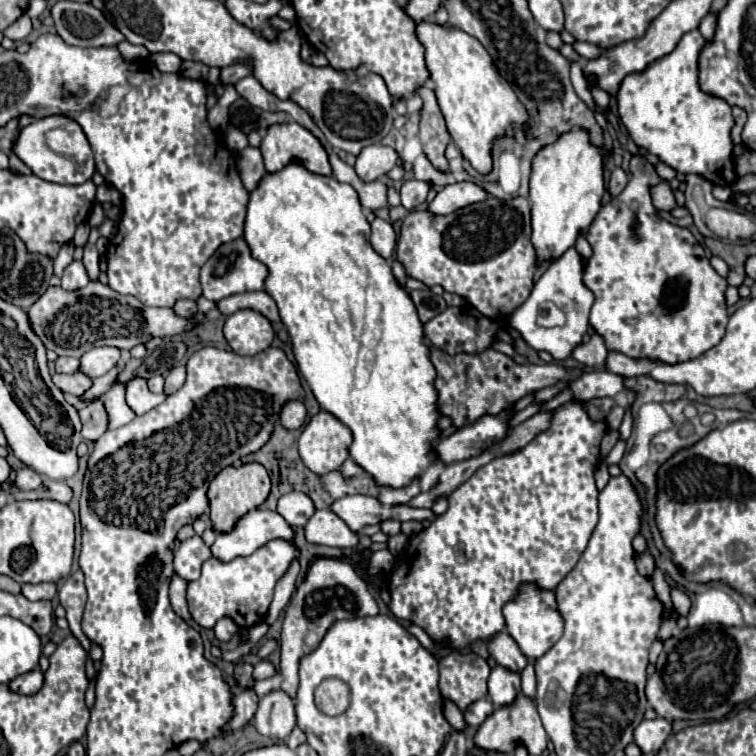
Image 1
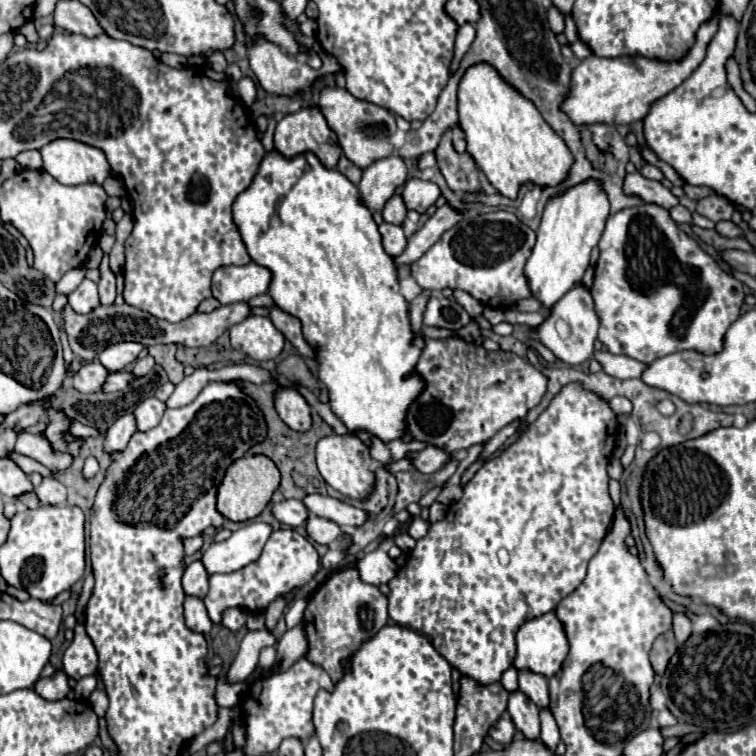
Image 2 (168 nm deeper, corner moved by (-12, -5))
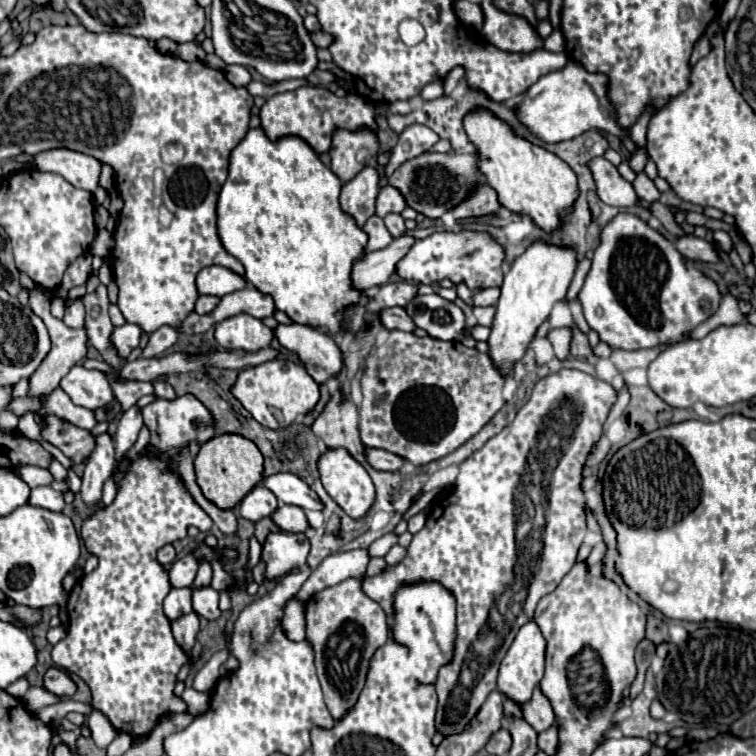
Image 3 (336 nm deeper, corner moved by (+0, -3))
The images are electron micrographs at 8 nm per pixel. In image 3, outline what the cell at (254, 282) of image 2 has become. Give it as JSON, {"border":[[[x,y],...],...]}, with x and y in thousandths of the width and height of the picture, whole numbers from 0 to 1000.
{"border":[[[272,352],[259,365],[262,389],[280,389],[280,392],[299,392],[304,386],[320,384],[325,370],[296,352]]]}

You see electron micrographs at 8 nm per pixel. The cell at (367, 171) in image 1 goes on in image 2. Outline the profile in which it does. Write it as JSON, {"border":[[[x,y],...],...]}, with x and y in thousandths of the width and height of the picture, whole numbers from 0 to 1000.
{"border":[[[513,206],[492,214],[481,222],[481,233],[476,238],[476,257],[481,270],[492,278],[495,291],[503,296],[503,278],[508,267],[524,254],[526,246],[537,241],[537,217],[529,206]]]}

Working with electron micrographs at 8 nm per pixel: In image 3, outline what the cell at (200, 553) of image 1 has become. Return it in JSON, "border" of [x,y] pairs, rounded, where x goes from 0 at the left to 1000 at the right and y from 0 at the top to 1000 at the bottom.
{"border":[[[228,778],[217,794],[220,817],[228,823],[249,810],[254,810],[254,780],[251,778]]]}

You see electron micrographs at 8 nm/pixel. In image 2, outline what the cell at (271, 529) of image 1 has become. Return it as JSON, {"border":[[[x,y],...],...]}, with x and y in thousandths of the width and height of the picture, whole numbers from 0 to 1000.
{"border":[[[331,690],[320,698],[315,698],[312,704],[307,704],[307,709],[291,720],[280,720],[270,733],[267,733],[267,743],[275,754],[275,759],[286,759],[286,757],[312,757],[323,749],[328,749],[331,743],[339,743],[339,738],[344,738],[347,725],[352,720],[352,714],[360,706],[360,696],[352,690]]]}

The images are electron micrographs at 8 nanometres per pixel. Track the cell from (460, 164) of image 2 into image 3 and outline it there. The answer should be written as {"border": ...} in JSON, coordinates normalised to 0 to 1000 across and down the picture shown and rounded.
{"border":[[[646,246],[646,249],[635,249],[635,254],[630,254],[624,265],[608,270],[608,275],[601,275],[598,283],[603,291],[614,291],[614,288],[635,288],[635,286],[656,283],[659,278],[661,278],[659,257]]]}

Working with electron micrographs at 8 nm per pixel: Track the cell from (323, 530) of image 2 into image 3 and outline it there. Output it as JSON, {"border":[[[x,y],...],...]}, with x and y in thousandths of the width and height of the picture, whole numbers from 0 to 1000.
{"border":[[[368,667],[368,672],[362,675],[357,685],[373,704],[405,704],[407,701],[407,688],[402,683],[402,675],[394,669]]]}

